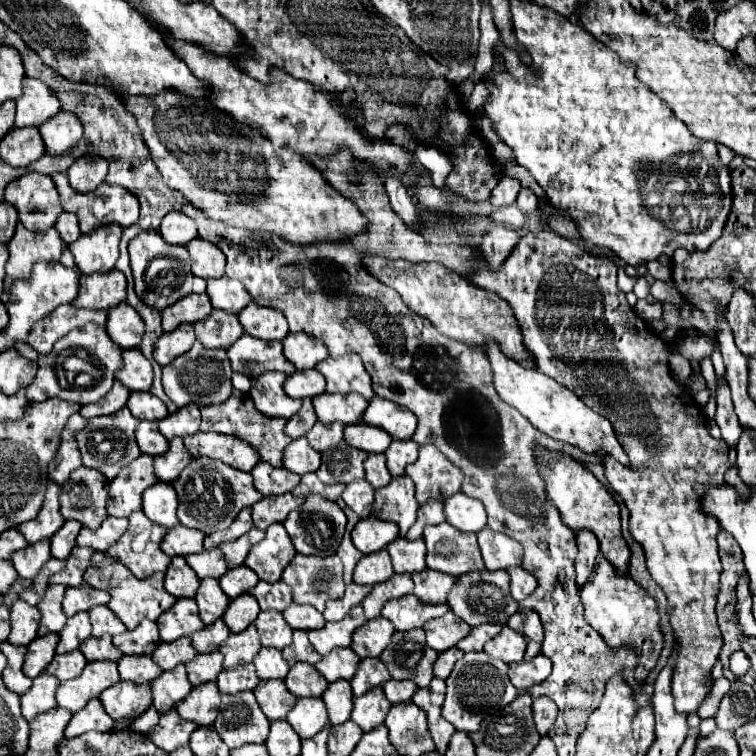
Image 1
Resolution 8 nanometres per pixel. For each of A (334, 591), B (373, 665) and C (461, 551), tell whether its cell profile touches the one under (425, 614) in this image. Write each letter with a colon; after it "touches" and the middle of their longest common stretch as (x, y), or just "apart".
A: apart
B: apart
C: apart

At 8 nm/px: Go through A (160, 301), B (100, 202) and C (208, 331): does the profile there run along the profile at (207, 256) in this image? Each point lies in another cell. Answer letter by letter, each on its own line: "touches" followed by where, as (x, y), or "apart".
A: touches (190, 261)
B: apart
C: apart

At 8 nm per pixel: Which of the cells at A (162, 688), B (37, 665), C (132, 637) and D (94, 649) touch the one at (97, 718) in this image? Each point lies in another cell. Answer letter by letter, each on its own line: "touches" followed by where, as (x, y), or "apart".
A: apart
B: apart
C: apart
D: apart

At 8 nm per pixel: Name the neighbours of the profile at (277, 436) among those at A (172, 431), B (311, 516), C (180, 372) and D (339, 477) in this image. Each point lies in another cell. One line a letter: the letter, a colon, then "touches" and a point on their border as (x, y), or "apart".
A: touches (200, 418)
B: apart
C: touches (219, 402)
D: apart

